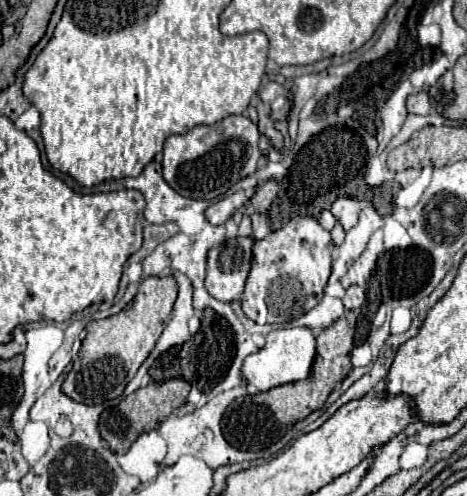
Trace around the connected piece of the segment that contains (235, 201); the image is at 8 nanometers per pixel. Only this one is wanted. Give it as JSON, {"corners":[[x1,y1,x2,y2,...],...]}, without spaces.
{"corners":[[239,190,239,192,235,192,233,196,227,196,227,198,223,198,221,202,209,206,207,212,205,212,205,216,207,216,209,224,213,224,213,226,223,226,245,202,247,202,247,194,245,194,243,190]]}

